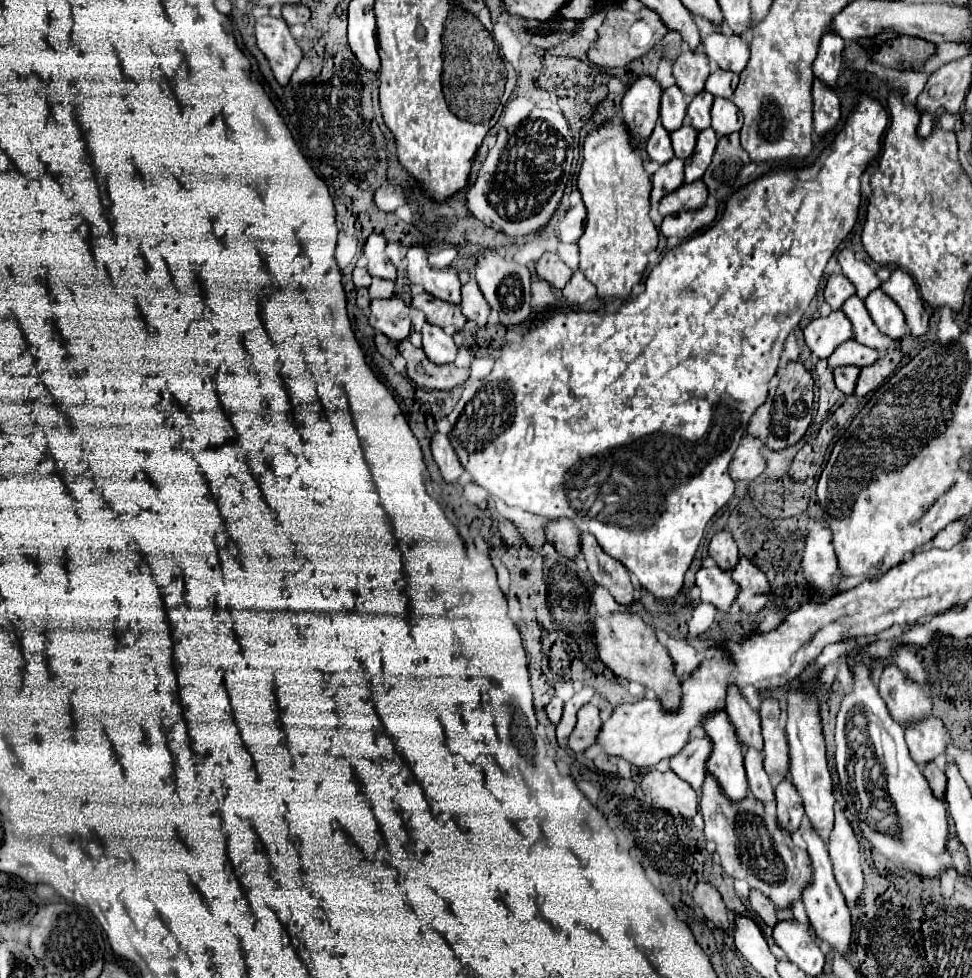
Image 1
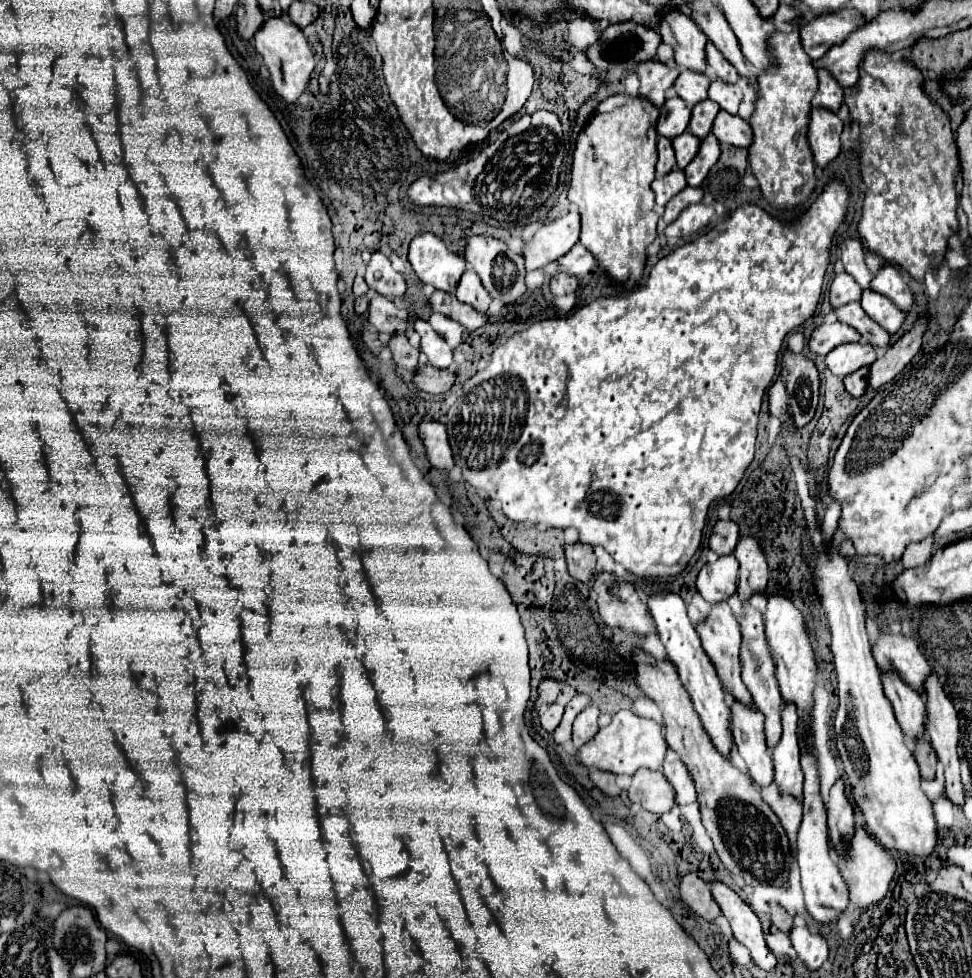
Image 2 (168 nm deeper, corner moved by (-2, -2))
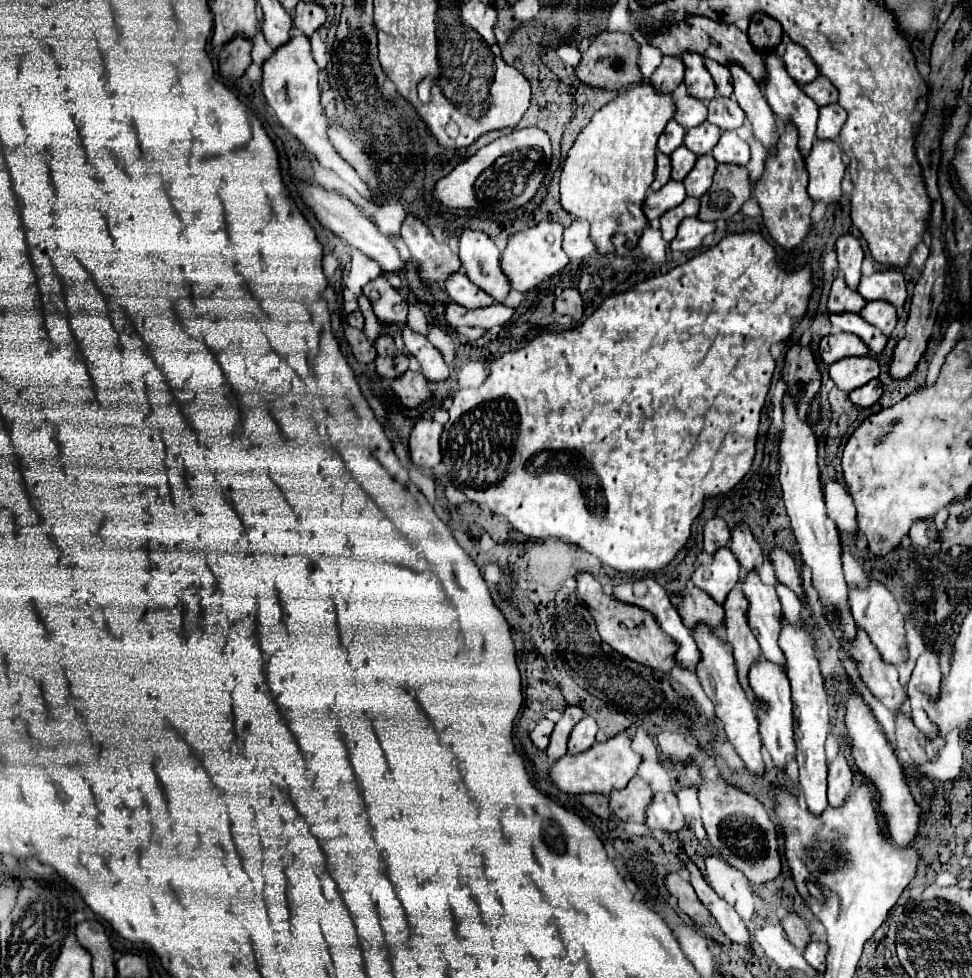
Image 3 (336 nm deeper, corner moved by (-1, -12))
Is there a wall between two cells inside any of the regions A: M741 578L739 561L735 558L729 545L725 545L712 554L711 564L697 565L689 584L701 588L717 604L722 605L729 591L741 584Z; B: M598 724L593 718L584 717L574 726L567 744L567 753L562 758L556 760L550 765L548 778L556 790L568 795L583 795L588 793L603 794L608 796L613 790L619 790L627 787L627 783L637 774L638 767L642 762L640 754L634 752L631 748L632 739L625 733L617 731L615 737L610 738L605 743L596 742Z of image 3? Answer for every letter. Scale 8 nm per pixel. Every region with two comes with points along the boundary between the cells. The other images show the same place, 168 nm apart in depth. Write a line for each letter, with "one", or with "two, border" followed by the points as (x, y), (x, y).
A: one
B: two, border (595, 741), (584, 751), (566, 754)

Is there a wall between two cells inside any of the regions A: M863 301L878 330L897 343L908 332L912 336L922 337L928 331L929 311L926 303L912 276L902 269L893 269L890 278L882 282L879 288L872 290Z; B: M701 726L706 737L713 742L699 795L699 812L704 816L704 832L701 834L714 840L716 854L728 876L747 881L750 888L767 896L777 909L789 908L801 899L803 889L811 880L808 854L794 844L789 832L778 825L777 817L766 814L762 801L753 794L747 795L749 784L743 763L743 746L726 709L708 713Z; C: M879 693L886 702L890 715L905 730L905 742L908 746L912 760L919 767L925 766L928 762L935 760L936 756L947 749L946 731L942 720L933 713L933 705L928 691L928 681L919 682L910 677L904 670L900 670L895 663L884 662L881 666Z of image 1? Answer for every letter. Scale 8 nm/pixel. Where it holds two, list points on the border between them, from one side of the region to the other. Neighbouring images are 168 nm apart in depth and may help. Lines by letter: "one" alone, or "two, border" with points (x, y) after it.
A: two, border (880, 287), (903, 313), (908, 331)
B: two, border (707, 771), (714, 777), (722, 792), (731, 800), (737, 801), (747, 797)
C: two, border (932, 713), (917, 719), (903, 725)

